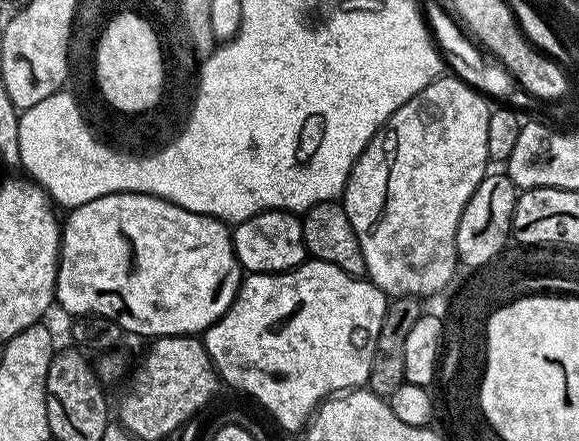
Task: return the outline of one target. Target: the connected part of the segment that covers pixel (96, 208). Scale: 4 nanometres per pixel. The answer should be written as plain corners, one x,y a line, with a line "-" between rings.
112,193
111,195
103,195
99,199
91,199
91,203
83,203
78,209
69,209
67,215
69,218
64,218
63,228
61,230
61,258
57,264
57,295
55,298
58,306
62,305
67,312
73,313
72,315
95,315
103,316
107,319
117,321
119,327
126,334
138,333
141,337
149,337
148,339
156,339
158,337
187,337
190,335
204,334
205,330
209,326
215,324
219,318
223,316
226,311
231,307
231,303
235,299
235,295
239,291
241,282
243,280
243,270
240,263
237,261
235,255
235,247
233,246
233,235
230,226
226,222
222,221
220,217
208,217
202,213
196,213
195,211
187,211
183,207
179,207
175,203
165,201
161,197
153,197
150,193

